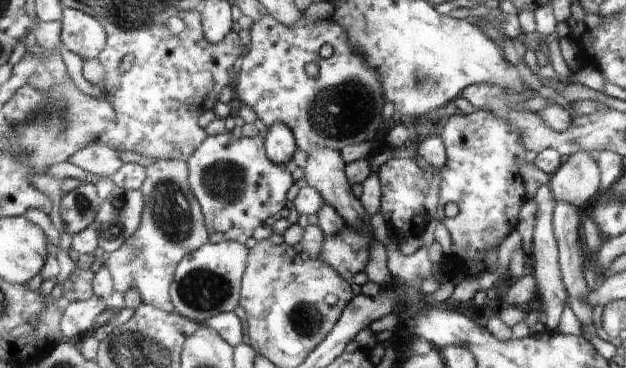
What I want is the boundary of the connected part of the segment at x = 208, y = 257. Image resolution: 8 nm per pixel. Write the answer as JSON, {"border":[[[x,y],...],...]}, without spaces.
{"border":[[[224,241],[207,242],[203,247],[187,254],[177,266],[173,284],[170,286],[170,300],[174,313],[199,323],[207,322],[220,313],[234,311],[239,301],[241,278],[247,261],[247,248],[241,243]]]}

